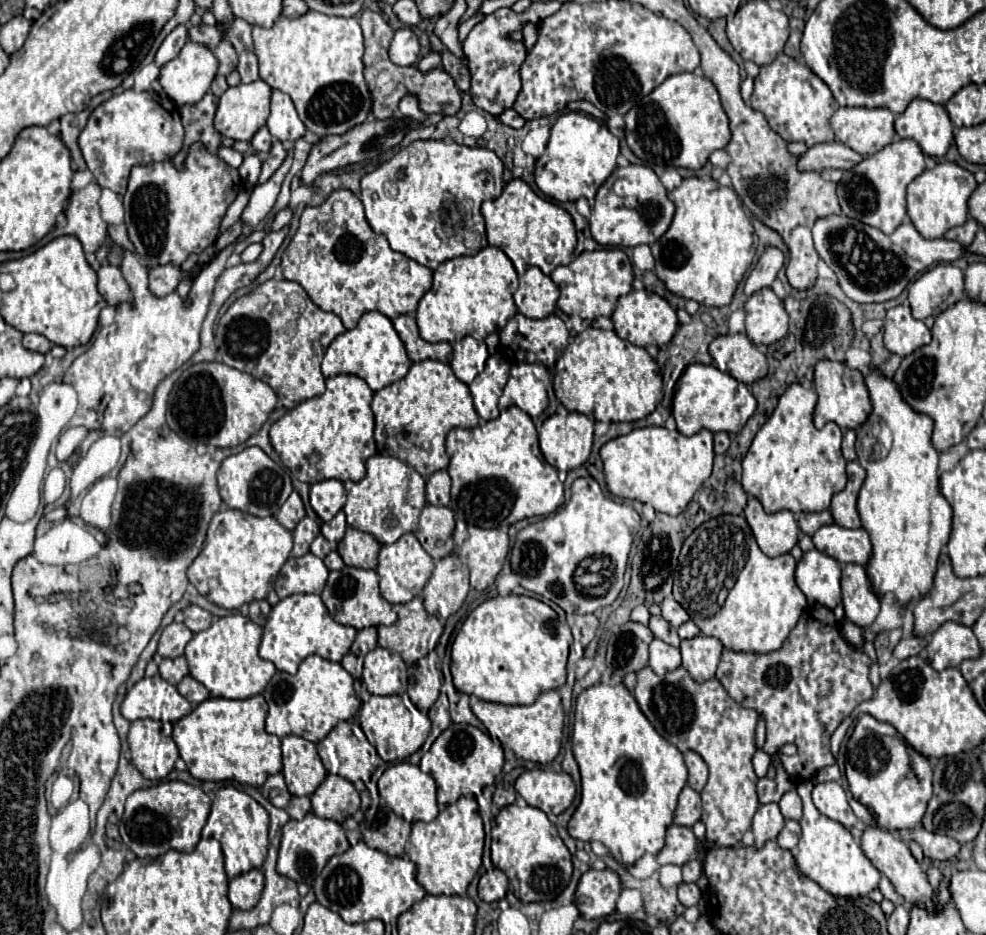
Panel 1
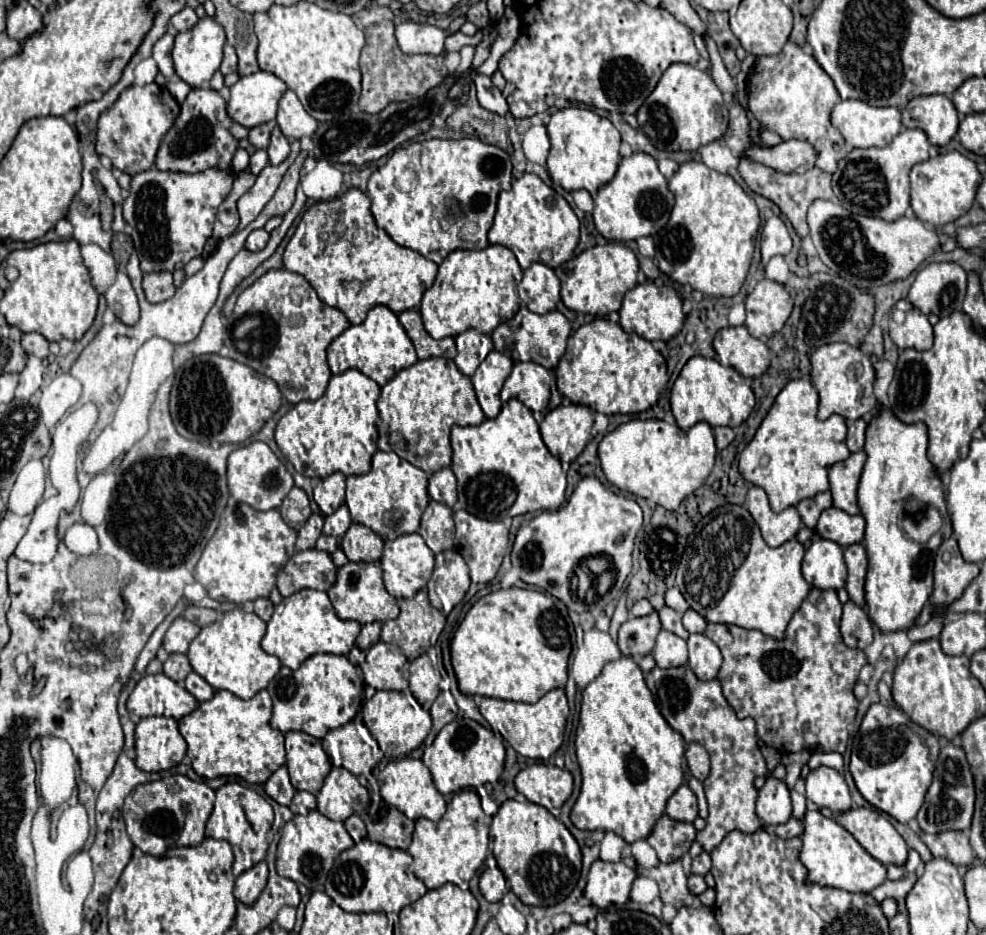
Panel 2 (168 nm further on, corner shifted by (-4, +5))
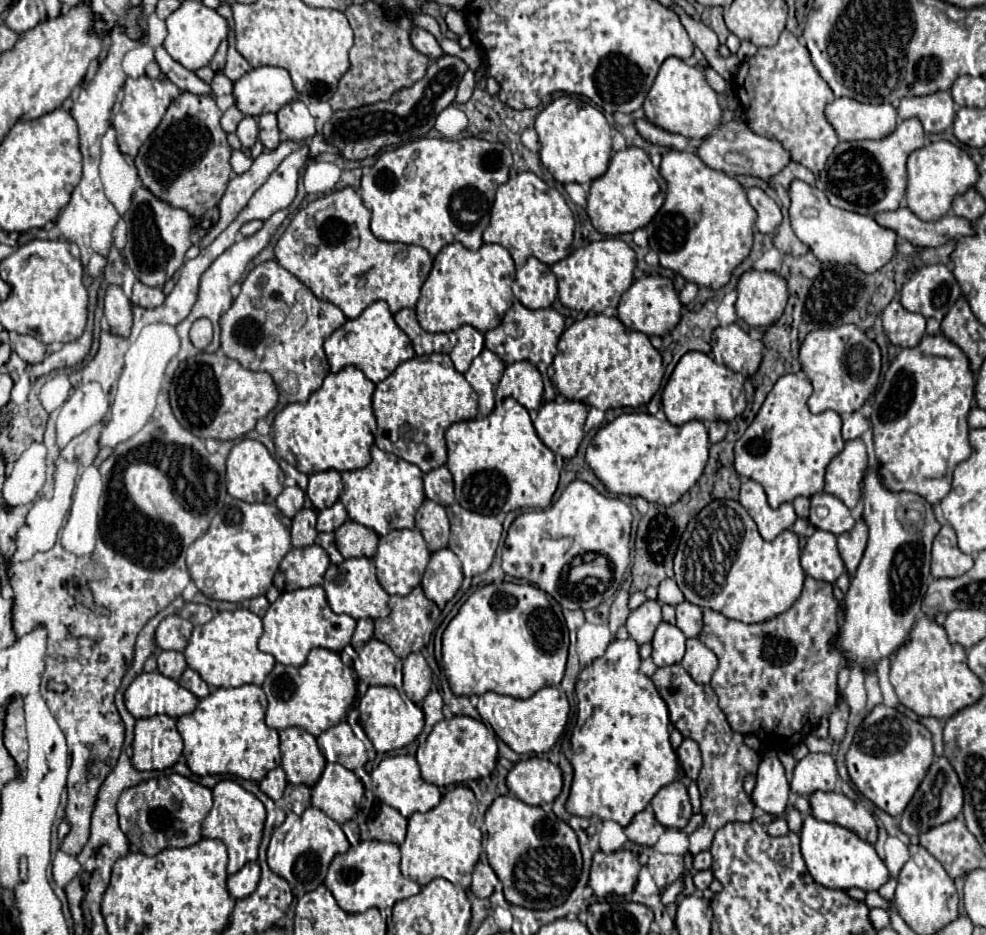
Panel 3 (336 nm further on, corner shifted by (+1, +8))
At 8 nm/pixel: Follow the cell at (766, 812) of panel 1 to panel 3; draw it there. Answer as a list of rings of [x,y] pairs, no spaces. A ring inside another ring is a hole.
[[[773,751],[765,753],[757,771],[757,785],[751,793],[751,801],[761,811],[781,817],[789,801],[789,783],[785,769]]]

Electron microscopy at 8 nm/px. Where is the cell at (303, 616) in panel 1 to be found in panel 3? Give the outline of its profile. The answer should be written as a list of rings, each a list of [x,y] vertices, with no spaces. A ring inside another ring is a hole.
[[[323,587],[297,589],[281,593],[275,603],[267,609],[263,617],[263,635],[259,639],[259,649],[275,657],[277,663],[301,667],[315,647],[325,647],[331,651],[343,651],[349,645],[355,629],[355,619],[349,615],[337,615],[329,609]]]

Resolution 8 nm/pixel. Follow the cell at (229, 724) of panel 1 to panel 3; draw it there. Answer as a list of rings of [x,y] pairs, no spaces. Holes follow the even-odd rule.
[[[259,685],[237,689],[215,689],[209,697],[199,699],[195,711],[177,719],[177,731],[185,741],[183,755],[189,769],[203,775],[235,775],[259,783],[267,771],[281,765],[279,735],[265,725],[267,697]]]

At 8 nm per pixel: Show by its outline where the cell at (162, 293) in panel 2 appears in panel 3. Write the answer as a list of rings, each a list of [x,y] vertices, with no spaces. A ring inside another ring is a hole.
[[[137,281],[133,287],[131,301],[139,307],[151,309],[151,307],[159,307],[165,301],[165,293],[163,293],[163,287],[149,287],[149,285]]]

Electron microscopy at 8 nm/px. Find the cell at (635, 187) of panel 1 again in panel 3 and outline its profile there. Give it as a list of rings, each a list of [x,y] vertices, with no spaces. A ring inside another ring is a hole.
[[[627,147],[617,151],[611,157],[609,169],[605,175],[595,179],[587,197],[587,213],[593,227],[601,235],[621,235],[633,233],[645,227],[661,209],[665,201],[665,181],[659,175],[659,169],[653,167],[649,155],[639,147]]]

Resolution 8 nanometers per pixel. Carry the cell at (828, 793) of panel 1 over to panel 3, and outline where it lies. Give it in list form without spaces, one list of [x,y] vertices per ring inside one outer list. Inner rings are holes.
[[[809,753],[795,767],[791,791],[809,797],[815,791],[835,791],[835,783],[837,769],[833,757],[827,753]]]

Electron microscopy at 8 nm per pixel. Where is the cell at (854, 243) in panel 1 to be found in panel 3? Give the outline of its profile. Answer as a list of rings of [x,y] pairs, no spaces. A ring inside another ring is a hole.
[[[803,181],[791,183],[789,197],[791,197],[789,215],[793,231],[819,261],[837,265],[855,265],[863,273],[875,273],[895,257],[897,233],[893,233],[893,229],[877,225],[873,217],[833,207],[821,189],[811,187]]]

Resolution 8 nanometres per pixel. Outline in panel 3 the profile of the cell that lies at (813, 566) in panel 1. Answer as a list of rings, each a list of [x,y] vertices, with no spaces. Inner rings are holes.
[[[817,529],[809,539],[801,555],[803,571],[817,579],[835,583],[841,573],[845,573],[845,565],[837,551],[837,537],[833,533]]]

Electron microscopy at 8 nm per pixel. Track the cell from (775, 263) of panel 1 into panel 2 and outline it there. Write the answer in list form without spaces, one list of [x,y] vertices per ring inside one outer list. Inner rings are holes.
[[[768,216],[764,220],[762,228],[762,264],[766,264],[774,254],[788,254],[792,248],[790,234],[786,230],[786,224],[778,216]]]

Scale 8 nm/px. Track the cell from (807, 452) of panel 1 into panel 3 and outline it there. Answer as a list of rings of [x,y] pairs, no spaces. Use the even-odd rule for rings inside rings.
[[[783,375],[767,395],[753,423],[735,443],[737,473],[761,483],[773,509],[799,495],[811,497],[821,493],[825,485],[825,469],[845,445],[841,437],[841,417],[835,411],[813,415],[807,407],[811,393],[813,387],[807,379]]]

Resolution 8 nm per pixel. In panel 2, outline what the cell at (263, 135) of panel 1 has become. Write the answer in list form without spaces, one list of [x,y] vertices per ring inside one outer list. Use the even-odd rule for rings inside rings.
[[[260,124],[260,126],[250,128],[248,140],[250,140],[250,144],[254,148],[266,148],[268,142],[270,142],[270,128],[268,128],[268,124]]]

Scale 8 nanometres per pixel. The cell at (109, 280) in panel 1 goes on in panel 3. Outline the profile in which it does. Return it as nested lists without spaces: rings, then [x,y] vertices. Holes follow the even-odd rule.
[[[109,285],[105,293],[105,317],[109,321],[111,333],[127,337],[131,331],[131,301],[119,285]]]

